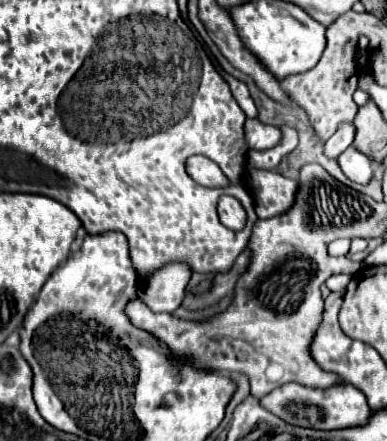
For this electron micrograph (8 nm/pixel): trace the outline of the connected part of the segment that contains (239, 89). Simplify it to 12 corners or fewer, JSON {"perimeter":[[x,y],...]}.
{"perimeter":[[227,77],[231,93],[247,117],[257,117],[257,107],[245,83]]}

